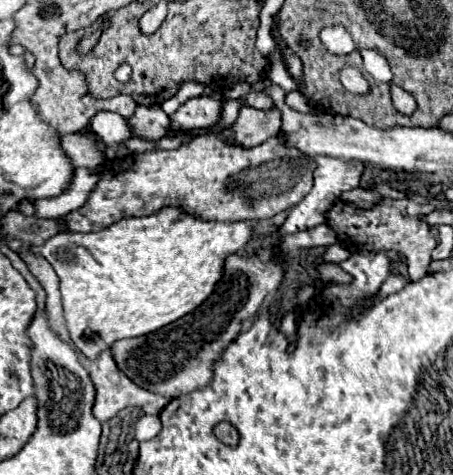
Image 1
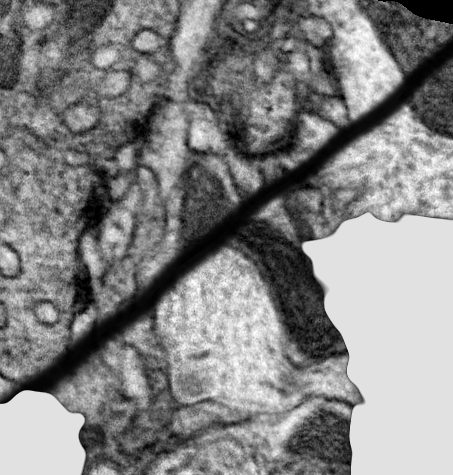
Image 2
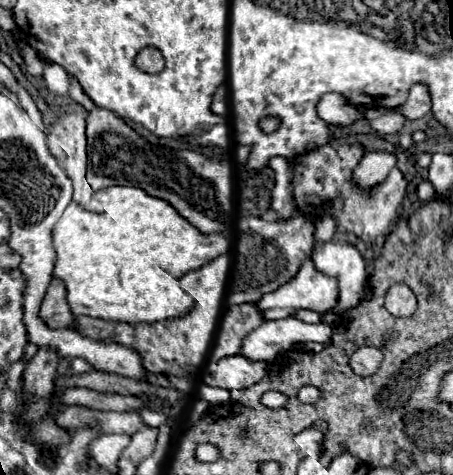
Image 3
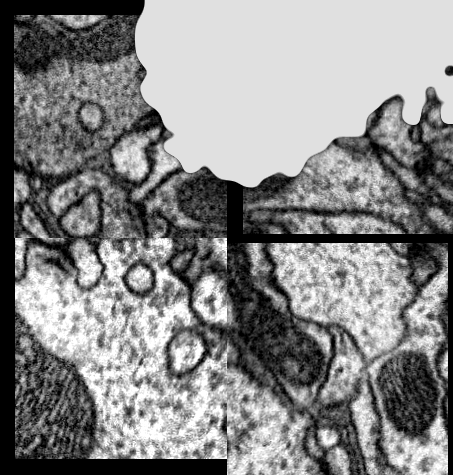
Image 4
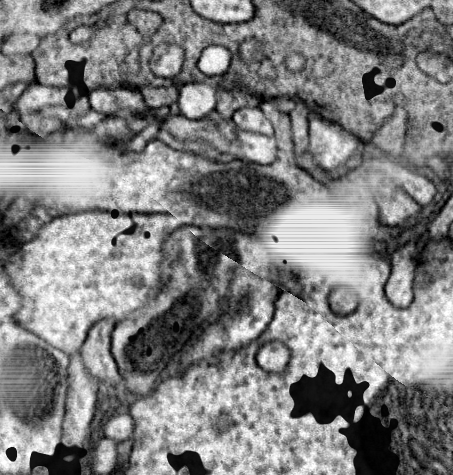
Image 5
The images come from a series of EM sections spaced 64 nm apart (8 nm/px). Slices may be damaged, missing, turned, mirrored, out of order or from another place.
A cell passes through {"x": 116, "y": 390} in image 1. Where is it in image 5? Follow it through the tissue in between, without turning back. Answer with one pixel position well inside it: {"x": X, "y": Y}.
{"x": 96, "y": 351}

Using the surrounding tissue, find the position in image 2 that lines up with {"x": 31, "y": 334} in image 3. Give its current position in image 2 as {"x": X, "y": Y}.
{"x": 164, "y": 450}

